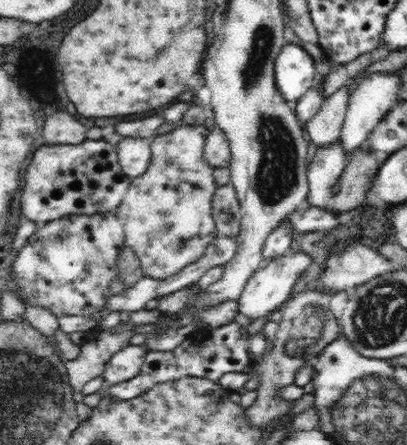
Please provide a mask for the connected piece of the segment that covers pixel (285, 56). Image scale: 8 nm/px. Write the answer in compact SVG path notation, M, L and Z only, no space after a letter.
M286 43L275 60L275 86L279 94L293 104L316 84L319 78L314 59L295 43Z

